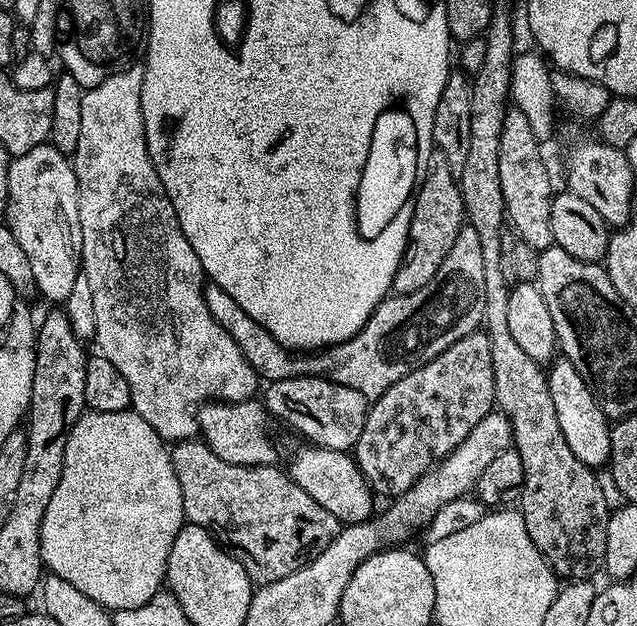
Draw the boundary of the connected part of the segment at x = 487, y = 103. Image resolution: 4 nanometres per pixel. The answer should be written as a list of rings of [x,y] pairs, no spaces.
[[[511,46],[499,51],[486,51],[482,69],[471,80],[472,100],[470,101],[470,153],[466,156],[466,165],[458,173],[460,192],[464,198],[464,213],[467,226],[478,233],[482,244],[482,270],[486,280],[486,309],[482,330],[490,341],[490,361],[494,365],[494,385],[496,386],[495,406],[507,415],[512,426],[512,447],[522,457],[524,466],[524,483],[519,489],[518,510],[526,521],[526,533],[530,533],[530,541],[545,559],[552,564],[557,576],[572,577],[575,571],[584,571],[592,562],[599,560],[604,554],[604,538],[610,510],[602,497],[601,486],[596,480],[597,472],[591,467],[582,465],[578,457],[574,457],[570,445],[562,437],[562,425],[558,425],[558,413],[554,409],[554,401],[550,401],[550,389],[545,368],[533,361],[521,347],[514,342],[510,333],[510,321],[506,321],[506,312],[510,306],[510,283],[503,279],[502,259],[506,236],[505,203],[502,186],[499,181],[499,145],[501,144],[503,119],[510,108],[511,71],[514,51]]]

